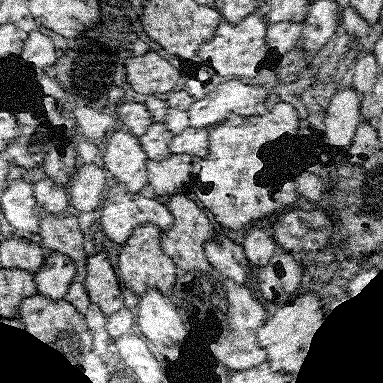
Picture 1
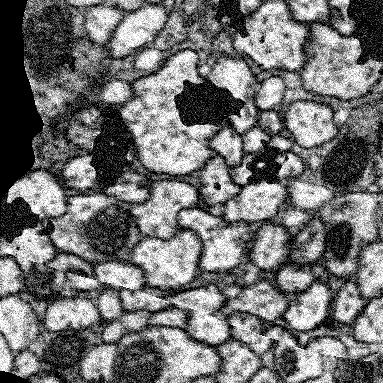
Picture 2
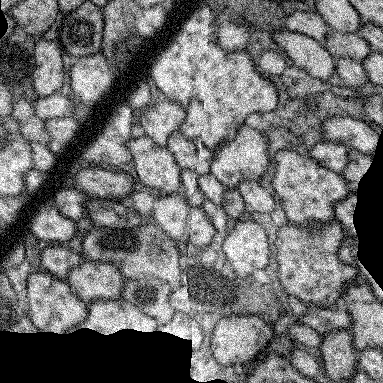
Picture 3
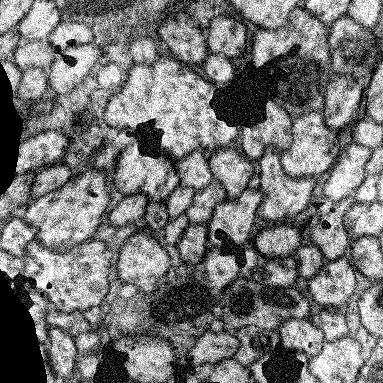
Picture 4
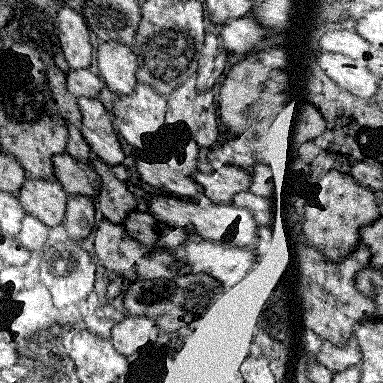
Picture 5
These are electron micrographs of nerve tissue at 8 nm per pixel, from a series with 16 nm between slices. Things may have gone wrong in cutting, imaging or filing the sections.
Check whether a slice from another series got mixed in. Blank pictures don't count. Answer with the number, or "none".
none

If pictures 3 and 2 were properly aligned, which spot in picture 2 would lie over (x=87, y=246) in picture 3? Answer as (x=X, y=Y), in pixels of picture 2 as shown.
(x=341, y=272)

